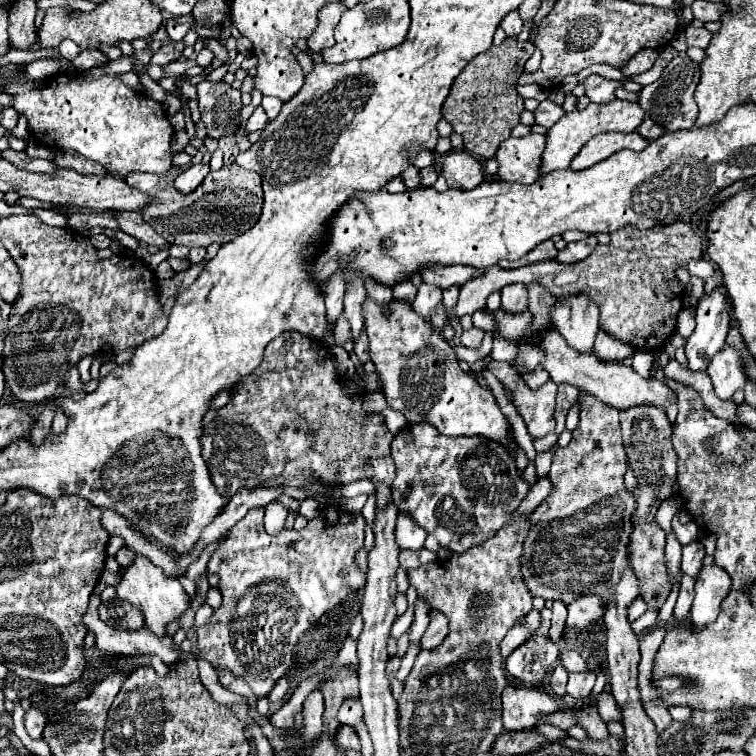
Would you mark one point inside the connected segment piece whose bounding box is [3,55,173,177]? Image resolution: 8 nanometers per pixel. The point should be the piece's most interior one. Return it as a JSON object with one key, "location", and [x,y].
{"location":[124,130]}

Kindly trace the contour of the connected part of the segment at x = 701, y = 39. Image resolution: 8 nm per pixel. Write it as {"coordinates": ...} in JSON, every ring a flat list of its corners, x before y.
{"coordinates":[[689,25,685,27,685,41,689,47,701,47,705,49,711,41,711,33,705,29,705,27,695,27,695,25]]}

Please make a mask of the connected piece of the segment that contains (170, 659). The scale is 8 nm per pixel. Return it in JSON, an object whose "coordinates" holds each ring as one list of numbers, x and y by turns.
{"coordinates":[[91,595,89,609,83,613,83,625,89,633,95,635,95,647,113,655,137,655,137,653,153,653,159,655,167,665,175,663,181,653,173,651,171,637,153,637,147,629,141,631,117,631,107,627,99,619,101,597]]}

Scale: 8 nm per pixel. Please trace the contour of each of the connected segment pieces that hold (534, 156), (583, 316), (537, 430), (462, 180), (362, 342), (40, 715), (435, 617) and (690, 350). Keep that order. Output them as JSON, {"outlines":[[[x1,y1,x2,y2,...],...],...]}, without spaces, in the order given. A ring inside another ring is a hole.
{"outlines":[[[531,133,527,137,509,137,497,149,497,179,509,183,533,183,539,179,537,165,545,149,545,135]],[[561,297,551,309,553,325,577,353,593,353,599,309,587,297]],[[491,361,489,369,507,389,511,389,515,397,515,405,523,421,527,423,531,437,537,439,555,431,553,411,555,411,557,385,553,381,547,381,537,391,531,391,523,381,517,381,517,373,513,373,513,369,509,369,507,363]],[[447,153,443,161,443,177,451,189,475,189,483,183,483,167,477,157,469,153]],[[365,329,361,331,359,339,355,339,355,349,353,351,355,351,355,355,359,357,361,363,365,363,369,359,369,343,367,343,367,331]],[[31,707,27,713,25,713,25,729,29,733,31,739,43,739,43,729,45,729,45,723,47,723,47,717,41,709,35,709]],[[431,609,429,617,431,617,431,621,429,621,425,635,421,637,421,649,435,649,437,645,441,645,441,641,445,639,445,633,447,633,447,621,441,613]],[[723,287,703,293,697,301,697,327,687,339,687,361,691,371,707,369,711,357,723,349,731,325,731,305]]]}

